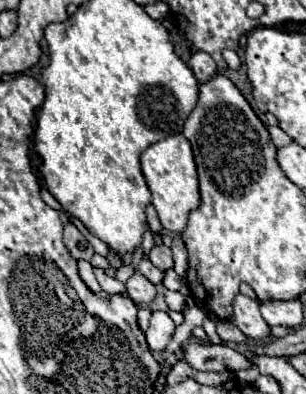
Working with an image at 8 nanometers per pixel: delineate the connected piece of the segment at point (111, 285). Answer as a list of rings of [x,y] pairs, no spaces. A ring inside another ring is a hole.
[[[94,269],[94,273],[96,273],[98,281],[100,281],[100,287],[102,287],[106,293],[110,293],[110,295],[114,295],[114,293],[126,293],[126,285],[120,283],[118,279],[106,277],[106,273],[104,273],[102,269]]]

